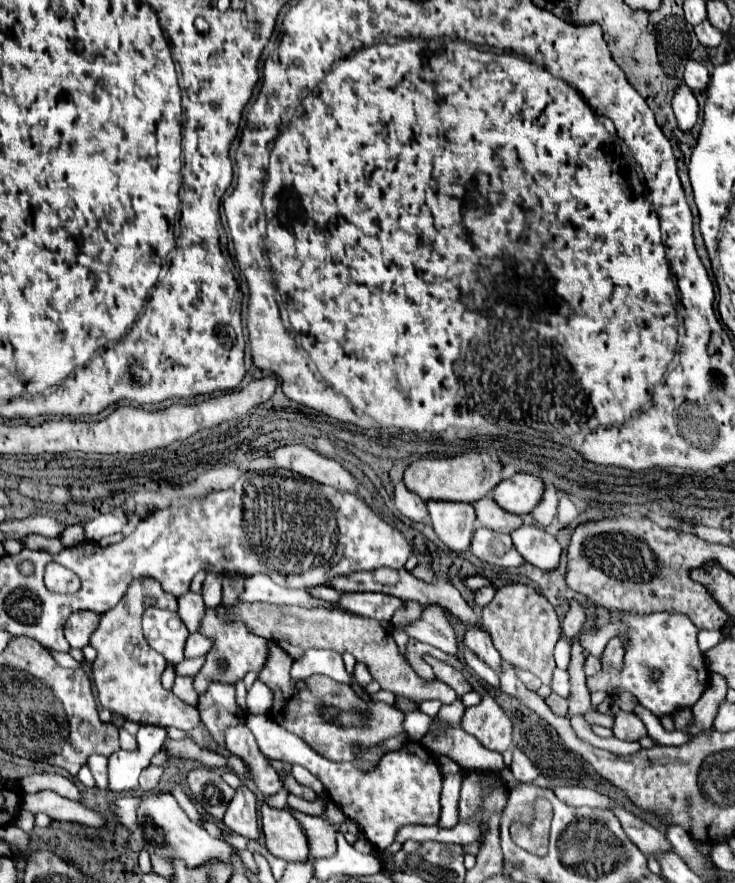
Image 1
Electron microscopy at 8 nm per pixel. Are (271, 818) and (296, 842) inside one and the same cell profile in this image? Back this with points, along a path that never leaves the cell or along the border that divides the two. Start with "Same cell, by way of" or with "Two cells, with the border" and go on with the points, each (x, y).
Same cell, by way of (282, 832)

